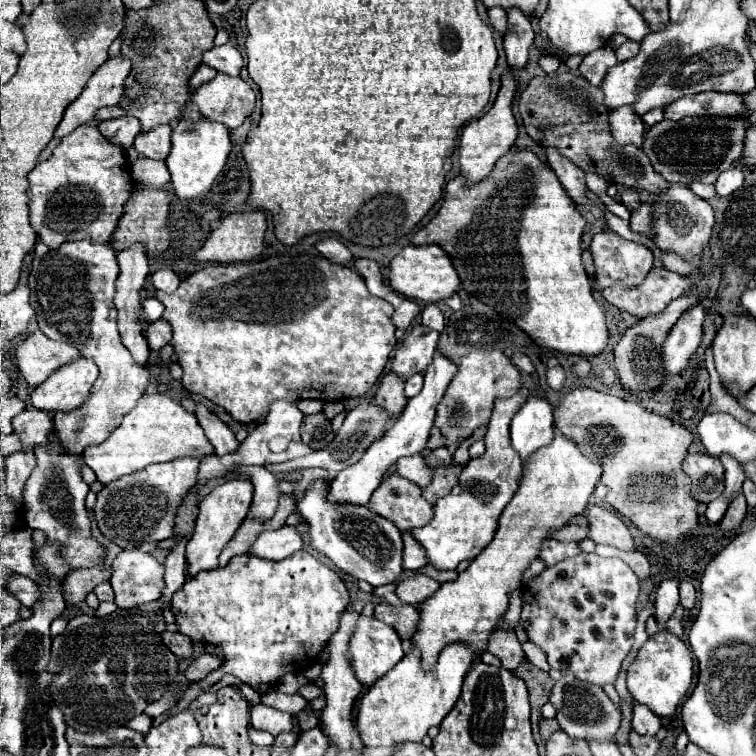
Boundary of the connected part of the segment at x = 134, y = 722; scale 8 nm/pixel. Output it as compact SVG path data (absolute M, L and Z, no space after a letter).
M142 713L142 715L138 715L136 719L130 719L130 721L126 723L126 725L128 725L128 727L130 727L132 731L140 731L142 735L146 735L146 733L150 731L150 725L152 725L152 719L150 719L148 715L144 715L144 713Z

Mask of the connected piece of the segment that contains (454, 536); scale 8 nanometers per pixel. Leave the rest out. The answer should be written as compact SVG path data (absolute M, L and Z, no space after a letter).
M516 393L508 399L494 401L494 413L488 423L488 433L484 437L486 453L478 459L470 459L460 473L458 487L452 489L452 495L446 495L436 501L434 517L428 525L412 529L412 537L424 547L428 565L438 571L456 569L462 561L474 559L494 537L498 527L498 517L514 497L518 489L518 479L522 475L522 461L518 453L510 447L510 421L524 405L526 395Z

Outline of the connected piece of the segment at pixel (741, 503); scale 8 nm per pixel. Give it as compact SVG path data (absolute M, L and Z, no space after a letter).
M740 493L740 495L736 495L736 499L730 503L726 515L724 515L722 521L720 521L720 527L722 527L722 529L736 529L736 527L742 523L744 515L746 515L746 499L744 499L744 495Z

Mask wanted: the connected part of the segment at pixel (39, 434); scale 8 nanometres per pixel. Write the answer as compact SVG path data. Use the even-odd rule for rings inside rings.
M24 409L20 415L16 415L16 419L12 419L12 425L24 449L46 445L48 433L54 431L50 415L40 409Z

